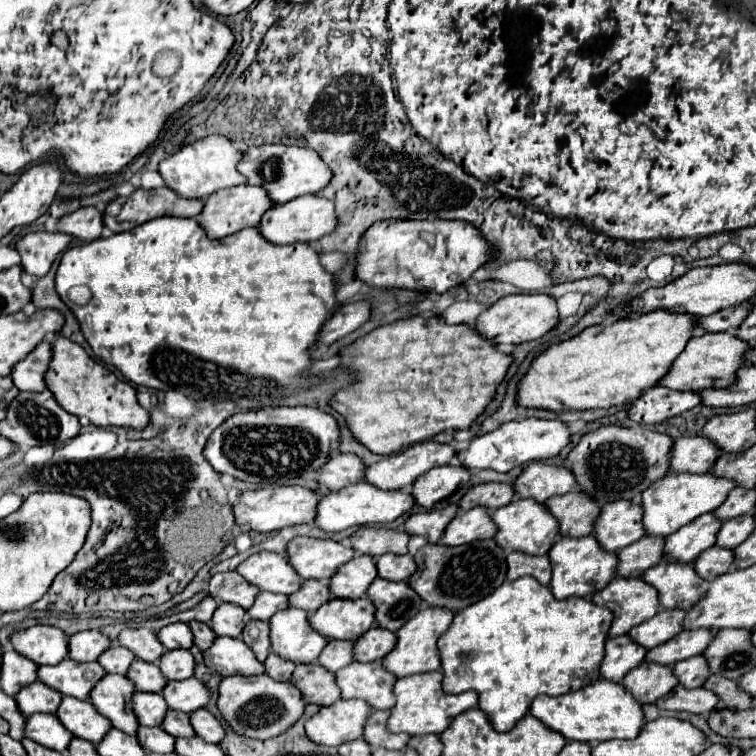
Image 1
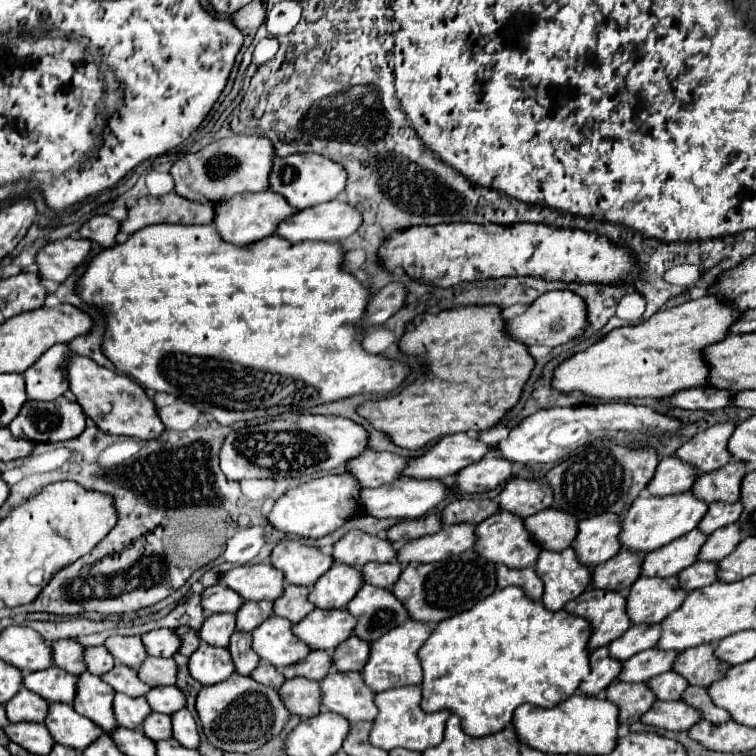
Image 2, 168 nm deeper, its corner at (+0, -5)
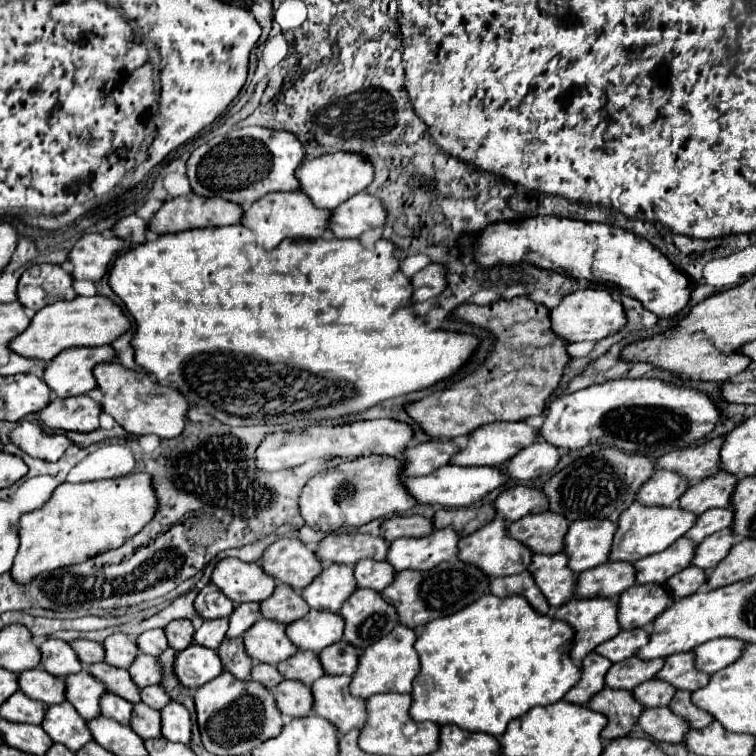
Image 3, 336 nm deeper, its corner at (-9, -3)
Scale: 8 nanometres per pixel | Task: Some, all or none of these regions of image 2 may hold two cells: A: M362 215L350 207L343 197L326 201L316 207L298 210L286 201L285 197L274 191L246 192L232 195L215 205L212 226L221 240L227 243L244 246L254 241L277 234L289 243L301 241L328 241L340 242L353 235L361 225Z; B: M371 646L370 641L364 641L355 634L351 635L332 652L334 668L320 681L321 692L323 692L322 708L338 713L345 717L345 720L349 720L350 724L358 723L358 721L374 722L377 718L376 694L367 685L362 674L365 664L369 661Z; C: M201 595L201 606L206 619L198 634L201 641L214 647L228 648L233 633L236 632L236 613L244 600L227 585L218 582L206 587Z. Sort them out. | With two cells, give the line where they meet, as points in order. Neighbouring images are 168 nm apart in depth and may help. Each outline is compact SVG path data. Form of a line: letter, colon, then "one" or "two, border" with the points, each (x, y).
A: two, border (297, 209), (276, 227), (275, 233)
B: two, border (334, 668), (336, 667), (342, 671), (358, 670), (361, 672)
C: two, border (235, 614), (233, 612), (217, 612), (209, 613), (206, 616)

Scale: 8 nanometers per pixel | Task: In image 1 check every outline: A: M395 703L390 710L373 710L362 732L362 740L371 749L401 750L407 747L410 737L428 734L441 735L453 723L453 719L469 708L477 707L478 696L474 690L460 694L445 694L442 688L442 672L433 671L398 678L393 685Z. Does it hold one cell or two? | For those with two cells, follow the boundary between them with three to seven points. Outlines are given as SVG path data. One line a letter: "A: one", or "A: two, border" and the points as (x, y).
A: two, border (390, 711), (385, 726), (393, 733), (403, 732), (410, 736)

